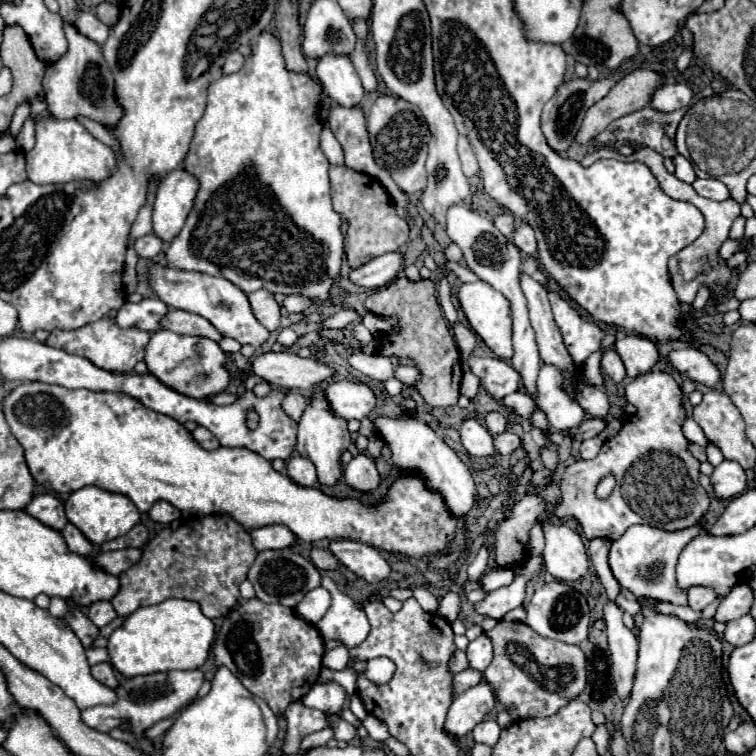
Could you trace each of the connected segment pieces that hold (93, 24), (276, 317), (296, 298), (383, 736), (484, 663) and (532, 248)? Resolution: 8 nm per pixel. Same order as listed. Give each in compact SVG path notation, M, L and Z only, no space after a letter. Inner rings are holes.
M80 11L78 19L76 19L76 27L80 29L80 33L84 33L86 37L94 39L96 43L104 43L104 39L108 39L108 31L110 27L104 25L96 15L92 15L90 11Z
M254 291L248 293L248 301L252 305L252 311L256 315L256 319L268 329L268 331L276 331L280 325L280 305L274 299L274 295L270 291Z
M288 295L288 297L282 301L282 305L284 305L286 311L290 311L290 313L304 313L304 311L312 305L312 301L310 301L308 297L302 297L302 295Z
M368 715L368 717L362 721L362 725L368 729L370 737L372 737L372 739L376 739L376 741L386 741L386 739L390 737L388 727L386 727L380 719L376 719L374 715Z
M486 635L478 637L476 641L472 641L466 649L466 657L468 657L468 669L476 669L476 671L484 671L488 667L488 663L492 661L492 643Z
M528 225L516 227L514 237L512 237L512 243L514 243L522 253L526 253L526 255L536 255L536 251L538 251L534 231L532 231L532 227L528 227Z

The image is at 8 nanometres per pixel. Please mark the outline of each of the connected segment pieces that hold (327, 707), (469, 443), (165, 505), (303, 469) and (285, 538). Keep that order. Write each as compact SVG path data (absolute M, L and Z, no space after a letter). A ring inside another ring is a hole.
M334 681L330 683L316 683L308 695L302 697L302 703L306 707L314 707L320 711L326 711L330 715L340 713L342 705L346 701L346 689Z
M466 419L460 425L460 443L464 449L474 455L474 457L488 457L494 455L494 445L492 445L492 435L482 427L476 419Z
M156 501L150 509L150 517L158 523L170 523L180 517L180 511L176 507L172 507L168 501Z
M292 455L286 463L288 469L288 477L302 487L314 487L316 485L316 469L312 465L312 461L304 459L302 455Z
M286 525L256 527L256 529L250 529L250 537L252 537L252 543L258 551L284 549L284 547L290 547L296 543L294 533Z

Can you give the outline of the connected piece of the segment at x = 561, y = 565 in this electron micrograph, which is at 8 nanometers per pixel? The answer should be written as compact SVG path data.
M544 517L540 523L546 537L546 547L542 557L548 573L564 583L576 581L582 575L586 575L588 555L580 535L574 529L570 529L566 523L550 517Z

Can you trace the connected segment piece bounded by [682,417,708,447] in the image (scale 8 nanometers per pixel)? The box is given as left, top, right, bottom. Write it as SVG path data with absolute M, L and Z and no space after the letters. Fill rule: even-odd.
M688 417L688 419L684 421L682 431L684 431L684 437L686 437L690 443L696 443L696 445L702 445L702 447L708 445L708 439L706 439L704 431L700 429L700 425L698 425L692 417Z

